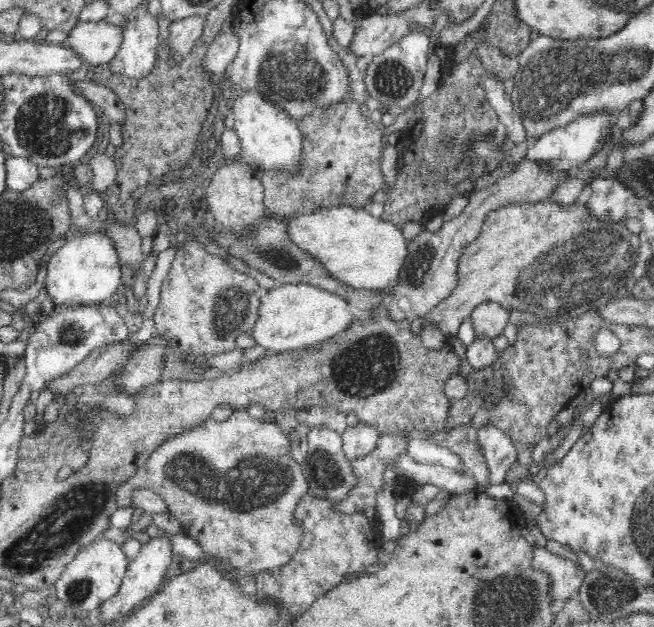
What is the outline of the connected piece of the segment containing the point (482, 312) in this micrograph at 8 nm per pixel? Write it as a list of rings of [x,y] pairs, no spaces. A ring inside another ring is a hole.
[[[492,301],[480,303],[470,317],[475,337],[480,339],[486,337],[492,340],[503,334],[506,326],[510,324],[509,308]]]

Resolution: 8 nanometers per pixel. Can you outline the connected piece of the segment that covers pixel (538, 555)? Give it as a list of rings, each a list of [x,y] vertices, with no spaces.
[[[545,546],[533,548],[532,568],[548,575],[549,593],[553,600],[576,596],[582,582],[589,578],[582,566],[550,553]]]

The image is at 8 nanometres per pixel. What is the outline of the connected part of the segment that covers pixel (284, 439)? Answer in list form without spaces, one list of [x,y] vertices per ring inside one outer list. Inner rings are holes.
[[[247,408],[234,409],[224,422],[209,418],[200,427],[160,444],[144,467],[119,484],[116,502],[119,508],[130,507],[134,490],[150,489],[166,502],[169,513],[180,522],[182,532],[199,543],[212,562],[222,563],[236,576],[257,578],[262,572],[288,564],[300,548],[304,529],[300,521],[294,521],[294,510],[309,494],[303,470],[292,458],[290,440],[274,416],[252,418]]]

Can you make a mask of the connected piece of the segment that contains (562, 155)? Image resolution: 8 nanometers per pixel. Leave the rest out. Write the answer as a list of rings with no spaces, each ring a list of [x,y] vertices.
[[[607,113],[586,114],[584,117],[576,118],[563,127],[556,127],[541,134],[527,149],[526,159],[537,162],[541,166],[549,166],[551,172],[562,174],[562,172],[573,171],[583,165],[597,147],[597,142],[602,135],[605,135],[613,126],[614,118],[607,116]]]

